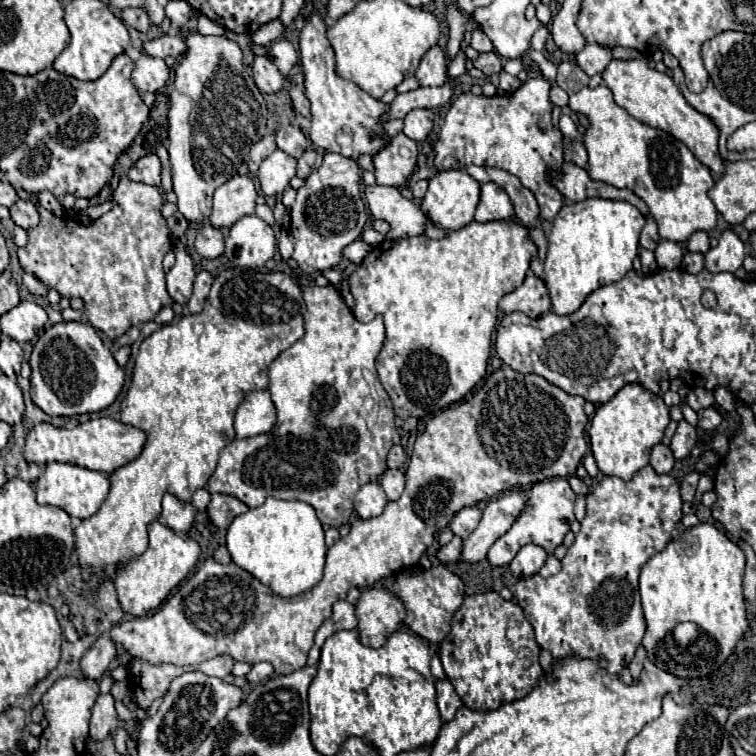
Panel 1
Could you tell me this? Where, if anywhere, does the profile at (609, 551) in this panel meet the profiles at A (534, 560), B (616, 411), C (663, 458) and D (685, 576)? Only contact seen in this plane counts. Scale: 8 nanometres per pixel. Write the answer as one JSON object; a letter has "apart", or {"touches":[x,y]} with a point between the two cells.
{"A":{"touches":[525,575]},"B":{"touches":[624,479]},"C":{"touches":[658,473]},"D":{"touches":[639,591]}}

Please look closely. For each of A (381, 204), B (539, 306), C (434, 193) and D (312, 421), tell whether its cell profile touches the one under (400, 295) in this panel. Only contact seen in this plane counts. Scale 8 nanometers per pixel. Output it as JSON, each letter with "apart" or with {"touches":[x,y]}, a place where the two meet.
{"A":{"touches":[405,237]},"B":{"touches":[511,291]},"C":{"touches":[461,227]},"D":{"touches":[378,355]}}

